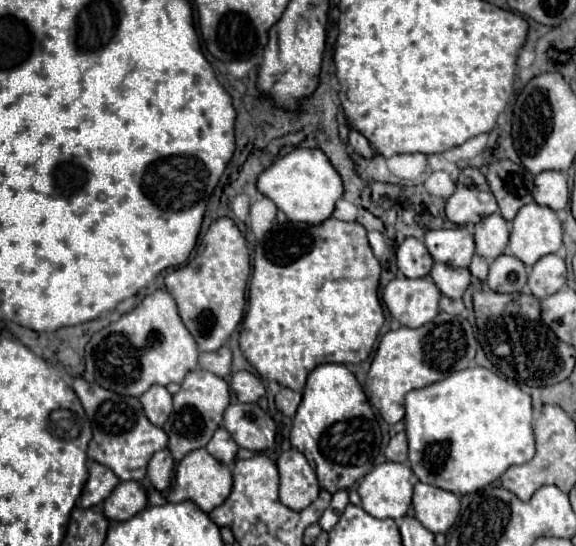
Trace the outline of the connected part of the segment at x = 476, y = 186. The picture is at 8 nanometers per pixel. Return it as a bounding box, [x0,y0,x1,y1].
[447,167,499,225]

